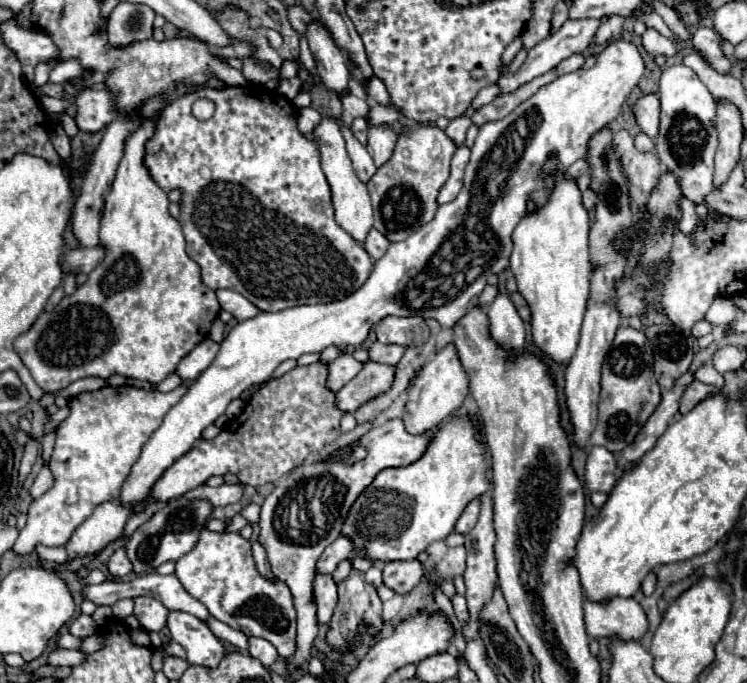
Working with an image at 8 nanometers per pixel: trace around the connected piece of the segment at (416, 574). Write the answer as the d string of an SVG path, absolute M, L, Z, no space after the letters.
M393 560L383 566L383 582L397 594L411 592L423 578L423 564L419 560Z

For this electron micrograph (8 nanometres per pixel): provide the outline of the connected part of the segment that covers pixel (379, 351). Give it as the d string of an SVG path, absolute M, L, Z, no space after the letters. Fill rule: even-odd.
M373 342L369 346L371 360L373 362L381 362L381 364L397 364L403 354L405 354L405 348L397 346L397 344L379 344L379 342Z

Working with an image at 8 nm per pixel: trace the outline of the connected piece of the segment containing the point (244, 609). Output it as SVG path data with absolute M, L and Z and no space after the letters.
M203 530L197 546L177 560L177 578L183 588L203 602L209 614L247 636L269 640L281 658L295 652L295 608L291 590L281 580L267 580L257 572L251 542L237 532Z

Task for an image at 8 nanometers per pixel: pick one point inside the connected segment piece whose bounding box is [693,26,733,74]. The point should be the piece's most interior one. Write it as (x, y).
(706, 41)

